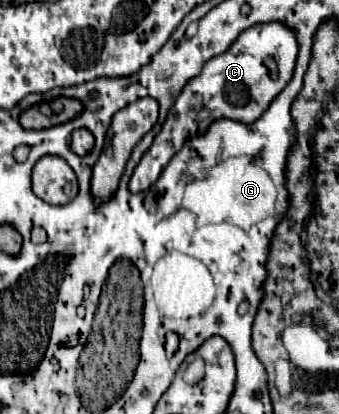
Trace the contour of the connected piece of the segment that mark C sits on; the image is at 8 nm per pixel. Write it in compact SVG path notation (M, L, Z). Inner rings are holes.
M271 22L271 24L257 24L245 30L231 44L227 52L211 58L203 66L201 74L185 84L173 108L169 110L169 116L161 132L155 136L151 148L143 154L141 162L137 164L129 180L129 190L143 192L149 186L153 186L163 168L169 164L169 160L183 148L187 138L199 136L203 126L221 118L237 120L243 124L255 122L269 108L273 98L289 84L295 68L295 58L297 58L297 40L293 30L289 30L287 26ZM267 58L273 58L277 62L277 76L273 76L271 70L265 66Z

